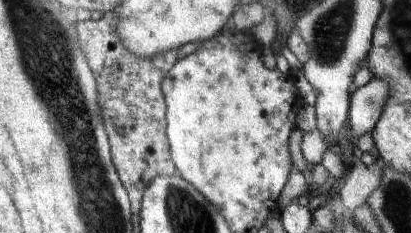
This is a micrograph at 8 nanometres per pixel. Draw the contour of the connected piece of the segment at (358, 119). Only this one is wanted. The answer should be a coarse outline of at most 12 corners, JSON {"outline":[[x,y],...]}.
{"outline":[[386,81],[356,86],[350,104],[352,143],[377,125],[390,99]]}

